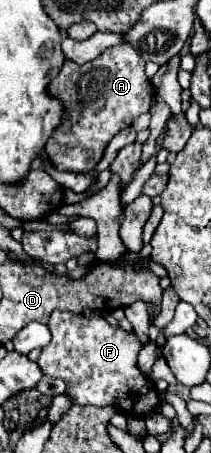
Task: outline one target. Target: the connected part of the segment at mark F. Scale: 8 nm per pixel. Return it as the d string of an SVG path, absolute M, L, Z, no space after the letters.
M53 311L49 319L49 329L53 339L41 351L37 363L45 375L67 381L67 393L77 405L113 405L117 395L123 393L125 397L119 397L117 403L123 415L147 417L159 405L155 387L137 367L137 353L143 345L133 333L113 329L101 315L83 317L69 315L67 311Z

